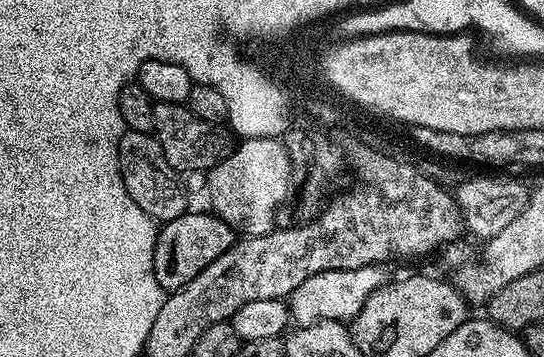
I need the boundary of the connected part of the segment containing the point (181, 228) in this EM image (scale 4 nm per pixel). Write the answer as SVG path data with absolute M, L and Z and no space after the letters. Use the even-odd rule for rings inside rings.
M212 212L205 213L181 214L179 218L165 223L158 230L158 239L154 245L154 271L162 291L173 292L182 289L192 280L196 280L196 276L200 276L200 272L204 272L204 268L208 268L208 264L216 260L216 256L228 252L228 248L234 245L234 229L224 224L224 220L220 220Z

